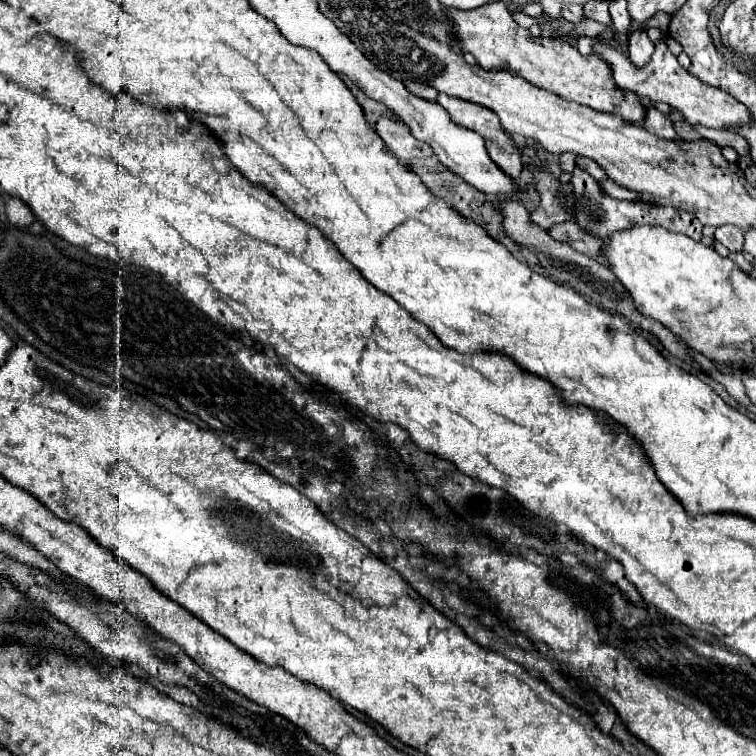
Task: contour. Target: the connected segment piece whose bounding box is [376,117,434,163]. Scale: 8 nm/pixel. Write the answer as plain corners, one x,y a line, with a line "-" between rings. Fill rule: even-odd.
380,117
376,123
376,131
384,139
386,147
394,155
402,157
404,163
414,157
432,157
434,155
434,151
430,151
430,147
424,145
424,141
418,141
412,137
410,129
402,121

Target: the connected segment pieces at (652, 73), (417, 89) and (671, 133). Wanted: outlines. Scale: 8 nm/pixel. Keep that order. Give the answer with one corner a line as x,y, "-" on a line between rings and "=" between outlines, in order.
662,29
662,39
656,41
656,51
652,55
652,61
646,67
634,67
630,63
630,59
604,43
598,43
594,47
594,51
606,59
606,63
610,63
612,71
614,71
614,79
622,89
630,89
634,93
638,93
642,99
650,99
652,103
664,101
668,103
672,109
678,109
686,123
690,125
704,125
704,127
712,127
712,129
732,129
732,127
742,127
742,125
752,125
752,115
748,113
746,105
742,105
740,101
736,101
734,97
730,97
728,93
724,93
722,89
716,89
712,85
706,85
704,81
700,81
698,77
690,75
686,69
682,69
676,61
676,57
670,53
666,41
668,41
668,29
=
408,81
408,83
404,83
404,85
406,85
406,89
412,91
416,97
422,97
422,99
426,99
426,101
436,101
436,97
438,97
438,91
436,91
434,87
430,87
430,85
426,85
426,83
=
648,107
648,109
646,109
646,119
644,119
642,127
644,127
646,131
650,131
650,133
654,133
654,135
658,135
658,137
670,139
670,141
676,141
676,139
678,139
672,121
670,121
666,115
662,115
656,107

